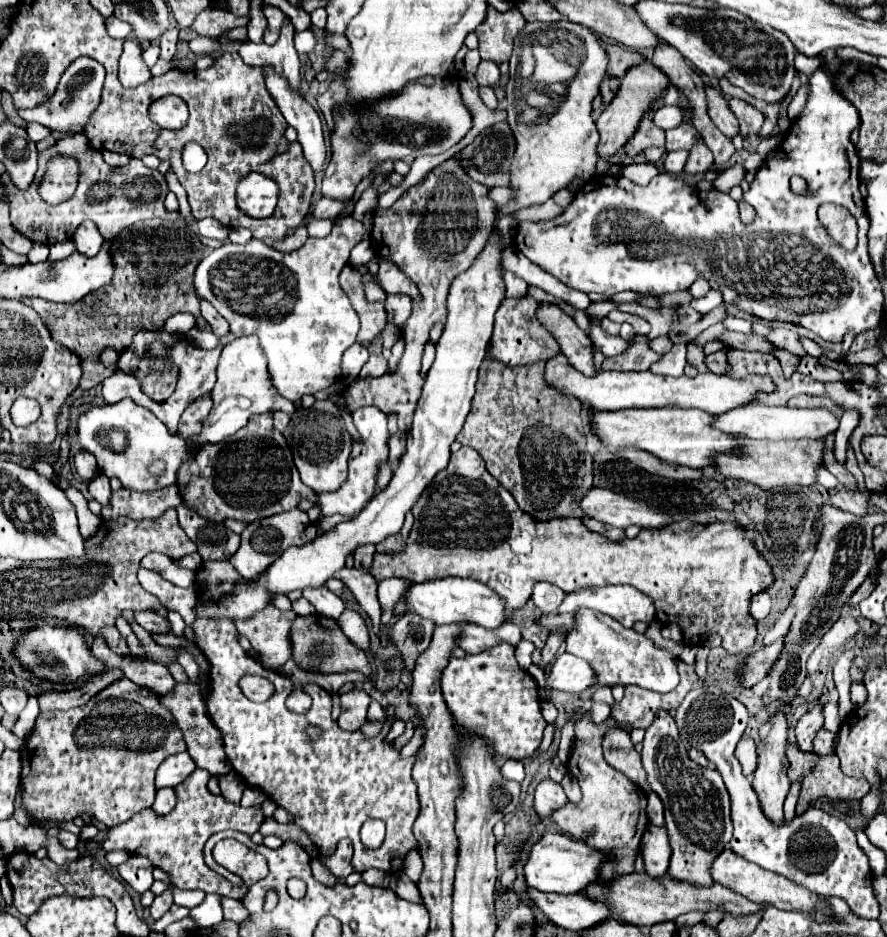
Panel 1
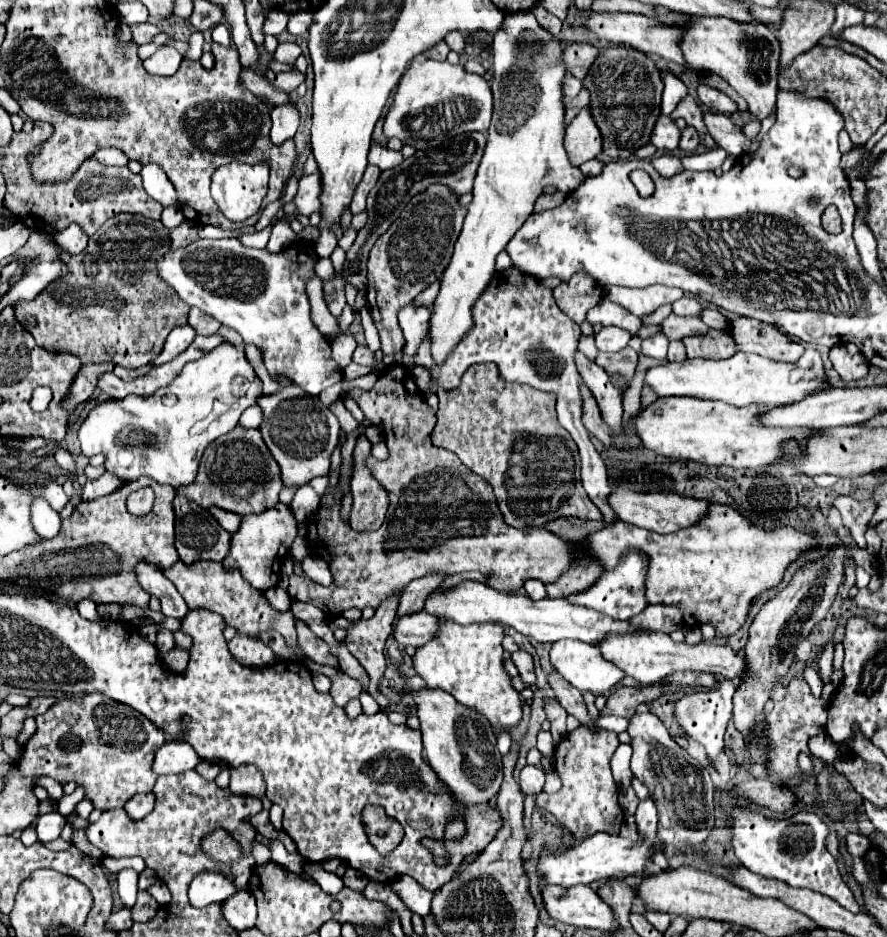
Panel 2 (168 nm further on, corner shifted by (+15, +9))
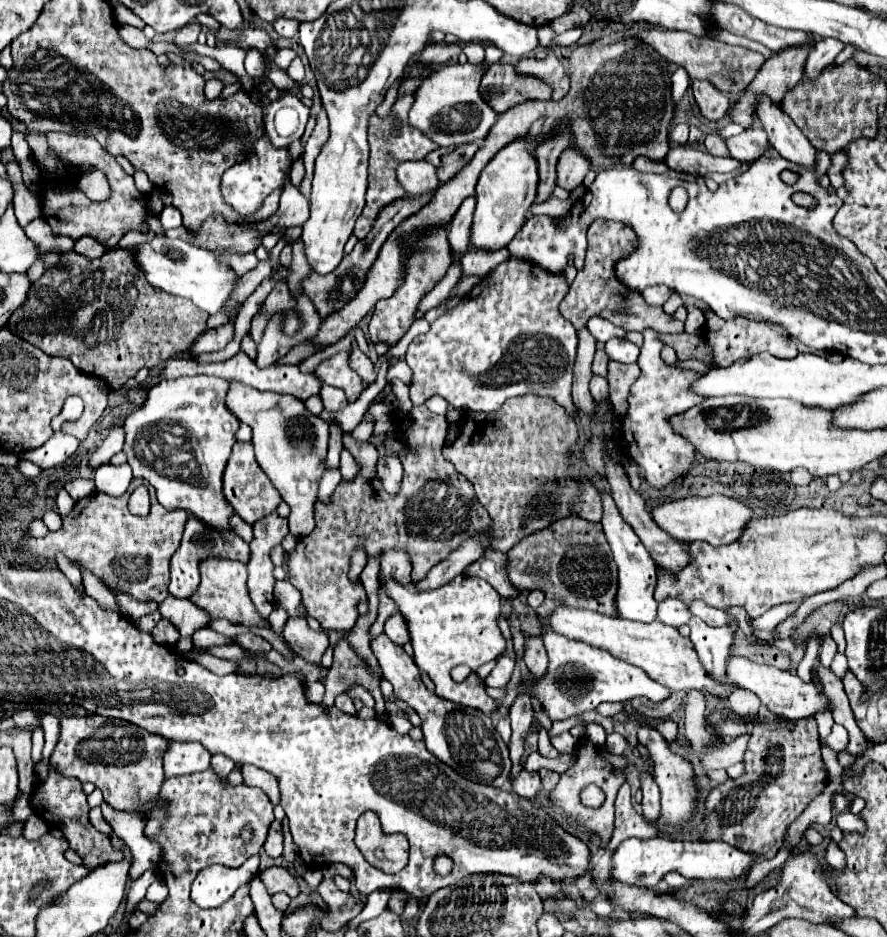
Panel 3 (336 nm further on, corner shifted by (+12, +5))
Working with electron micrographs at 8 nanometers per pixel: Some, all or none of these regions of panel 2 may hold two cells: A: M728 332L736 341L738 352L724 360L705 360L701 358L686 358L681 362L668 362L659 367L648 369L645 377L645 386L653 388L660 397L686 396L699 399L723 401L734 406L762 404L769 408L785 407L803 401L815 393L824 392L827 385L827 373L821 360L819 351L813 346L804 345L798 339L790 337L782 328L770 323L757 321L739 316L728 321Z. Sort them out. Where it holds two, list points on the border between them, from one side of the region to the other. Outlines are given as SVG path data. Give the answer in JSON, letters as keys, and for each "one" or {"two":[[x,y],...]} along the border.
{"A":{"two":[[807,346],[800,356],[793,361],[774,360],[754,352],[738,351]]}}

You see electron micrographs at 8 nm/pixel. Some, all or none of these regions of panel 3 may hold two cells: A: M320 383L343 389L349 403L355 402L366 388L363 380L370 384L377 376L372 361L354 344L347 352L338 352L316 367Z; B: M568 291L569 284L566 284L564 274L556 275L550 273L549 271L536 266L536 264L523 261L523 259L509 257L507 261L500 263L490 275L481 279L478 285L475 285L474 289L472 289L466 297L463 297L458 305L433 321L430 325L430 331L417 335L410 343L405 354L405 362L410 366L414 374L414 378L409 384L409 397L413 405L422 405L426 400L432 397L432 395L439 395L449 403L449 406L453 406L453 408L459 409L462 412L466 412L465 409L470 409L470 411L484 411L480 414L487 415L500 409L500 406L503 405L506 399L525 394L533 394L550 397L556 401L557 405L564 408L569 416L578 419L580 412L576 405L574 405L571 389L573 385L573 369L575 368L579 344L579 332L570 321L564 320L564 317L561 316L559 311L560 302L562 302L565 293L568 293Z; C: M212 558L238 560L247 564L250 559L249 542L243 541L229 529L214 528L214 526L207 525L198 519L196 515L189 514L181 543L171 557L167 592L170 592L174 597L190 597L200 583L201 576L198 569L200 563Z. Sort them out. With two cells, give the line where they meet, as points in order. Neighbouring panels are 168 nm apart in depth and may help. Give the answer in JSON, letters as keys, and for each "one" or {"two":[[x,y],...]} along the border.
{"A":{"two":[[348,351],[347,364],[362,380]]},"B":"one","C":"one"}

